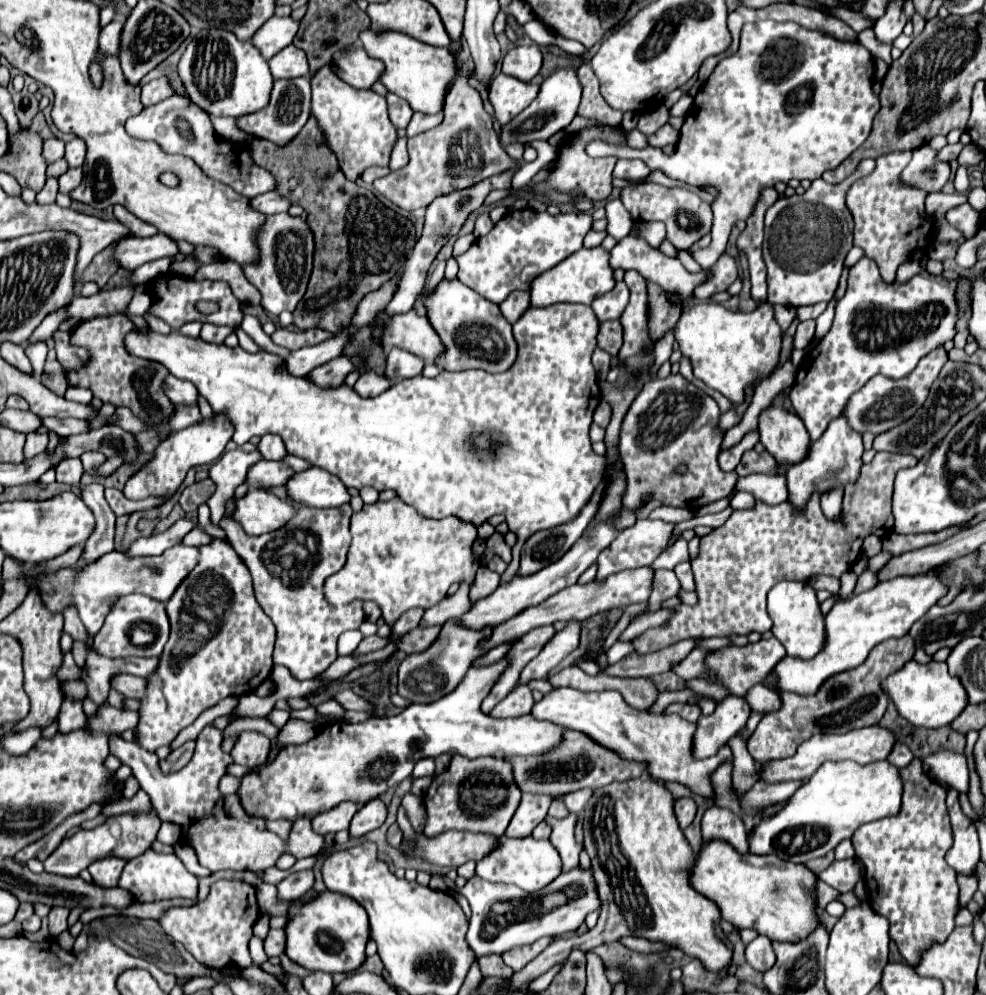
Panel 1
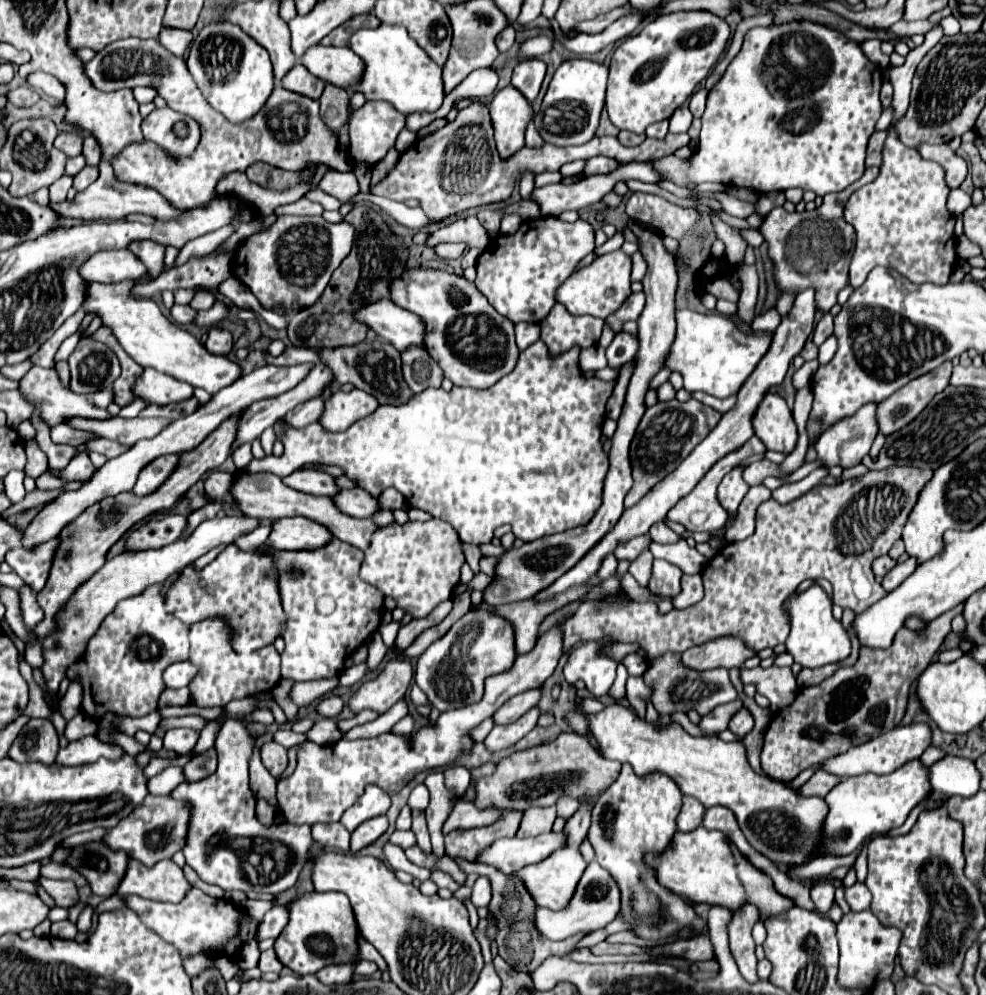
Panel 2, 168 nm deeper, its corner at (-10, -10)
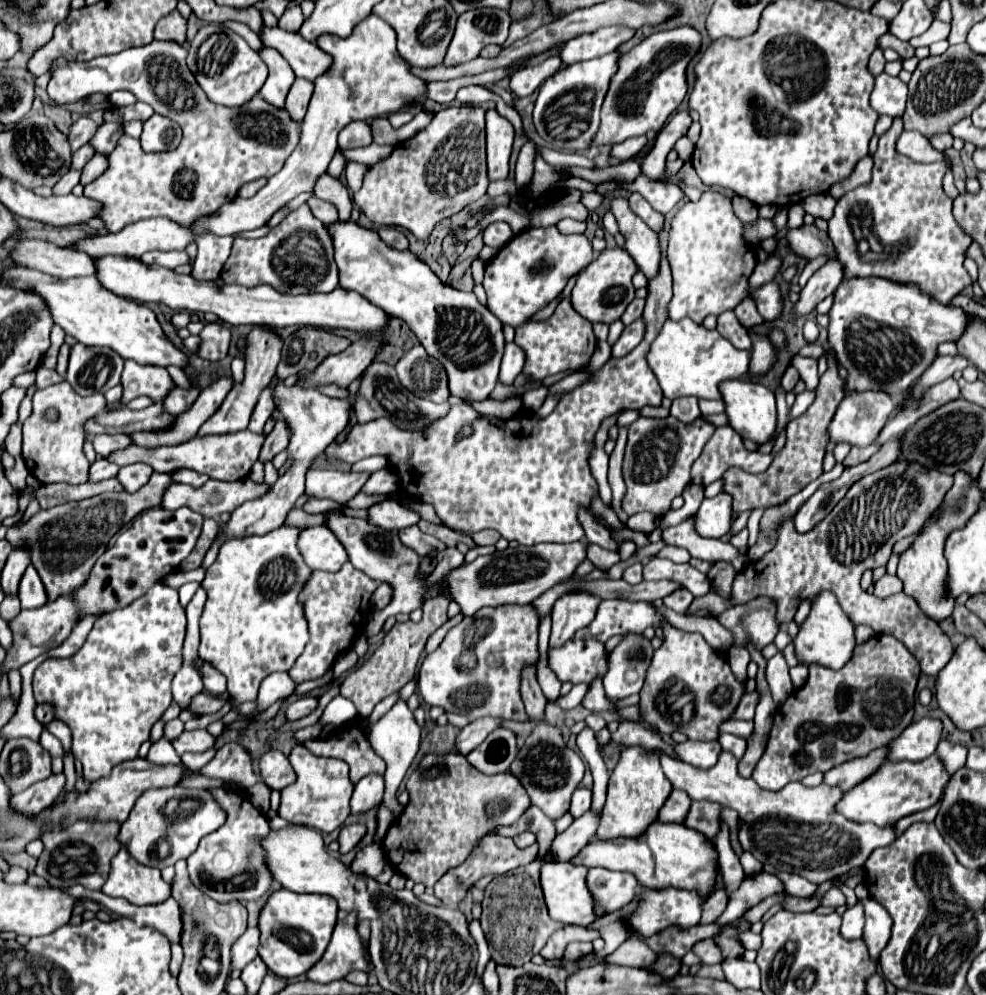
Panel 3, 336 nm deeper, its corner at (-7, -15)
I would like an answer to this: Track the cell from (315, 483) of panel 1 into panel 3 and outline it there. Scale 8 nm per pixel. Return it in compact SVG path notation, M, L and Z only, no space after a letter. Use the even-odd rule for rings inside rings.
M395 499L381 501L381 503L377 503L369 509L369 521L375 523L377 527L383 527L383 529L389 529L389 531L417 525L419 519L421 517L419 517L417 511L409 509L407 505L395 501Z

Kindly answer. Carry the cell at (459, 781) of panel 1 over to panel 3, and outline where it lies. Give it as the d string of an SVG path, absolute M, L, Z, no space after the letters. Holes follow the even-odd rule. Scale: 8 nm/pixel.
M497 835L485 837L485 839L479 843L479 847L475 847L475 851L467 857L467 861L465 861L463 865L455 867L453 871L447 871L447 873L437 881L437 885L435 885L435 897L437 897L437 899L441 901L441 905L445 905L445 907L457 907L457 905L461 905L461 901L465 899L467 889L469 889L471 885L475 885L475 881L479 881L481 877L485 877L485 875L489 875L489 873L499 875L499 873L507 873L507 871L511 871L511 869L515 869L515 867L527 865L527 863L531 863L531 861L537 857L538 851L539 847L537 842L526 849L519 849L519 847L513 843L513 839L509 839L509 837L497 837Z

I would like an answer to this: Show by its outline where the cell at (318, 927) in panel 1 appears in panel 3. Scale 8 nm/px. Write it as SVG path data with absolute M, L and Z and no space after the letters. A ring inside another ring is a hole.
M287 889L273 891L269 895L267 903L259 911L257 953L263 959L263 963L267 965L267 969L271 973L275 973L277 977L285 977L285 979L299 977L299 975L307 973L313 967L313 963L317 963L321 959L323 951L327 949L327 943L331 941L331 931L335 927L335 921L337 921L337 903L329 895L295 895L293 891L287 891Z

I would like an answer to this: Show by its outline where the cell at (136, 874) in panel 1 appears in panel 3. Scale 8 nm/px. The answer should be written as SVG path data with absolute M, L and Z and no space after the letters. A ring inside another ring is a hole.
M125 847L111 859L111 871L103 893L109 897L123 897L135 905L163 903L171 895L171 885L161 879L161 873L153 867L137 863Z

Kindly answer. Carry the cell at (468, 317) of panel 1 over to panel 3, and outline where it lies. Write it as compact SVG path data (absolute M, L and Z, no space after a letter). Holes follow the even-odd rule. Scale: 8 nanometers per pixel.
M335 221L327 225L327 231L335 247L339 287L357 291L385 313L401 317L419 337L425 351L443 363L453 395L471 401L487 399L497 385L505 341L501 321L477 301L475 293L465 293L441 283L429 265L417 259L409 249L393 249L383 243L375 231L363 229L357 223Z

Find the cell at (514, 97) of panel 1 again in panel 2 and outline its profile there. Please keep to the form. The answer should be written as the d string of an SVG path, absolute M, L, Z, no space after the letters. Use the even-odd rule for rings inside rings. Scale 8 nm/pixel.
M508 84L492 98L490 118L498 152L502 158L508 158L524 146L526 126L534 120L534 108L526 98L522 98L522 92Z

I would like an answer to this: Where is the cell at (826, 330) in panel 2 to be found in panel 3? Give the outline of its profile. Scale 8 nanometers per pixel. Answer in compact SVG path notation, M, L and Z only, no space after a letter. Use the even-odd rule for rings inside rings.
M829 363L829 371L819 381L813 405L801 417L793 419L787 425L787 441L785 441L783 449L779 449L775 453L771 467L765 473L759 473L759 475L747 473L739 467L729 467L725 471L723 491L727 495L731 495L731 499L733 499L733 511L731 511L733 521L747 509L773 507L773 505L787 501L789 497L799 493L807 483L821 477L823 457L825 457L825 449L827 449L827 443L829 443L829 423L831 423L831 419L837 411L837 405L841 403L843 397L845 397L845 379L841 379L837 375L835 363Z

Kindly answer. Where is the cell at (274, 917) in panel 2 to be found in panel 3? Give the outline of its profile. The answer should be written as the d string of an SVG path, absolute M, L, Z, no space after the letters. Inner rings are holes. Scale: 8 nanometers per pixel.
M249 927L231 947L231 967L243 971L243 967L257 957L257 945L259 931L255 931L255 927Z

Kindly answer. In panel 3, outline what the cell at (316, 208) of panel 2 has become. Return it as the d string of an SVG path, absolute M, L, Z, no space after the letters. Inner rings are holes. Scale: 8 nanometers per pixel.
M311 197L307 203L309 203L313 215L315 215L321 223L327 225L327 223L335 223L335 221L337 221L337 207L335 207L333 203L327 203L327 201L319 199L319 197Z

